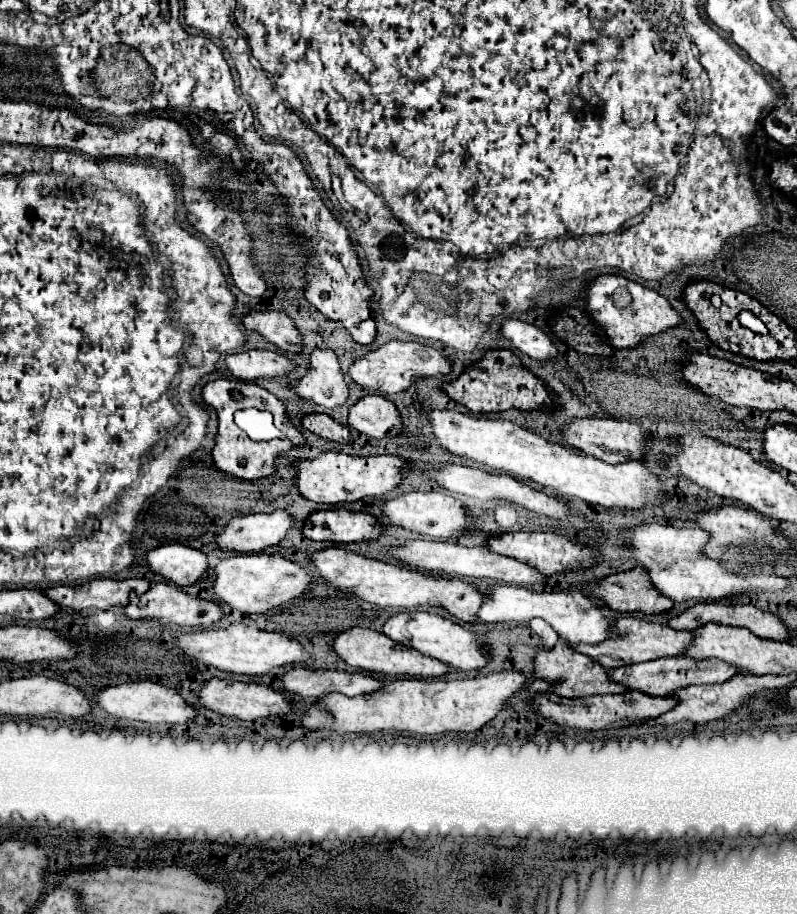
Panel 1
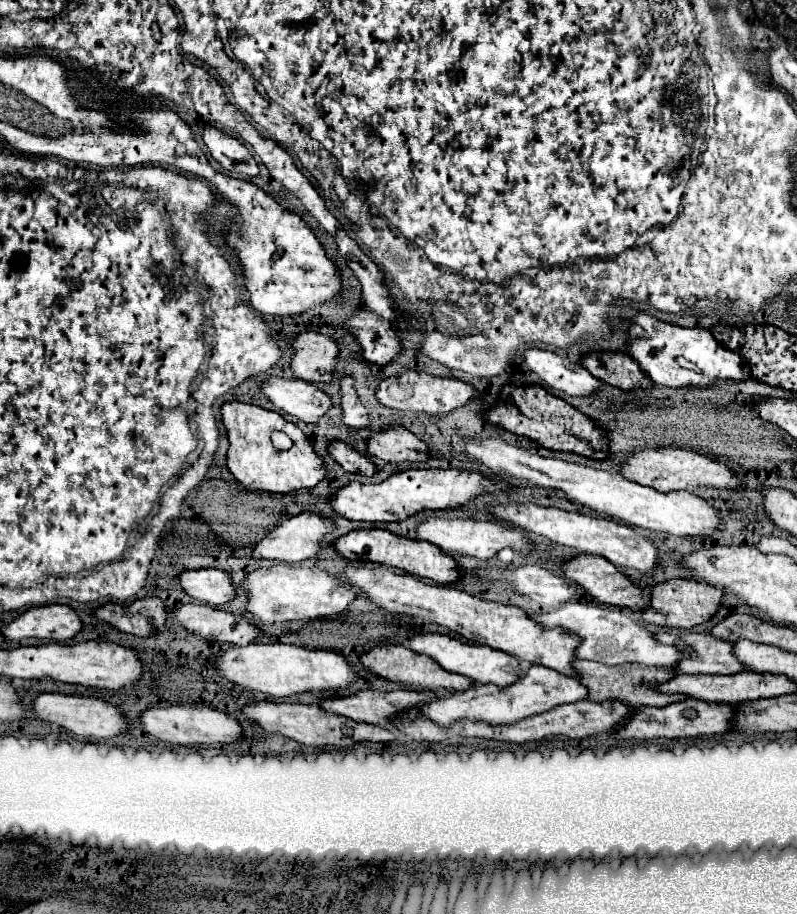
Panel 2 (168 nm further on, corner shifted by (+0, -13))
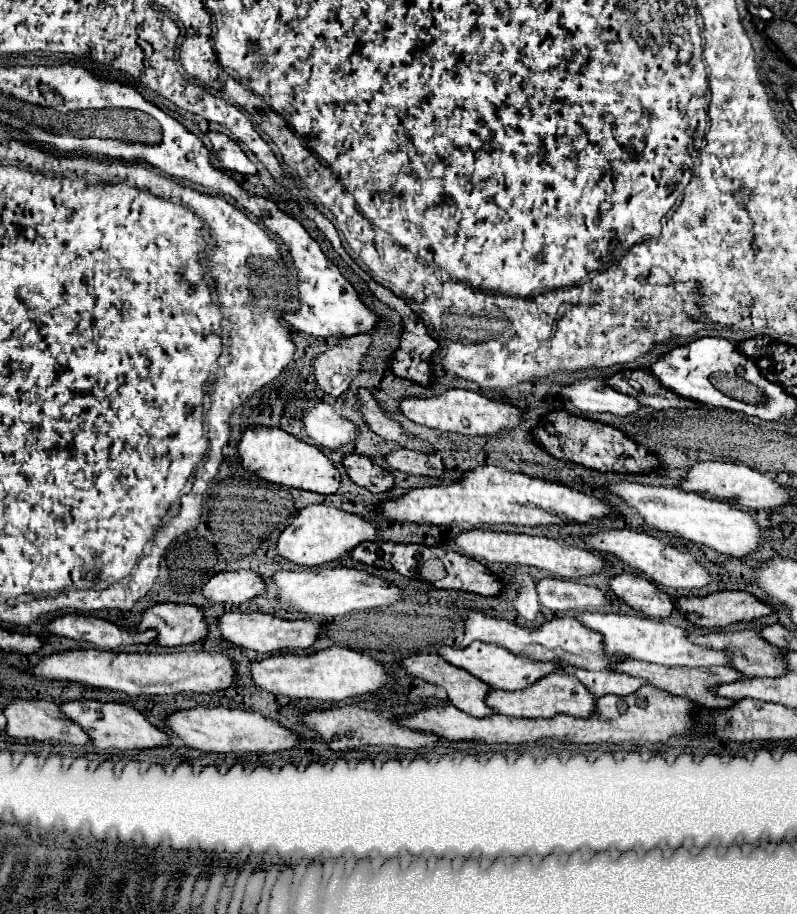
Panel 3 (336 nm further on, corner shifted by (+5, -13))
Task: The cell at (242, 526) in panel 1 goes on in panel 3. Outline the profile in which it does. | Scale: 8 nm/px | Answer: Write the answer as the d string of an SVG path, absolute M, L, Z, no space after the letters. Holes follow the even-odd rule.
M316 504L316 506L308 506L304 510L300 510L300 514L294 518L294 522L284 528L276 550L286 560L290 560L298 566L312 568L312 566L322 566L322 564L334 562L334 560L350 554L352 548L356 548L358 544L362 544L366 540L376 542L378 536L380 536L378 528L374 524L366 522L362 516L350 516L348 512L344 512L340 508Z

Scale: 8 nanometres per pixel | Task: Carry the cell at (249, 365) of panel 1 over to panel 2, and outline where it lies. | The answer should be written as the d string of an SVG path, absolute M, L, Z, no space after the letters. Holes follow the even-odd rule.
M269 376L267 382L261 384L261 392L277 408L303 422L317 422L331 406L331 400L325 392L299 378Z

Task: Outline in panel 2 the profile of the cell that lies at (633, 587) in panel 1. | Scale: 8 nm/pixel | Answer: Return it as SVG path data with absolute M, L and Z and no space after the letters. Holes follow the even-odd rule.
M675 578L661 584L651 586L651 600L645 610L641 610L641 618L651 626L667 626L667 628L693 628L705 620L709 620L721 604L721 590L697 582L697 580L685 580Z

